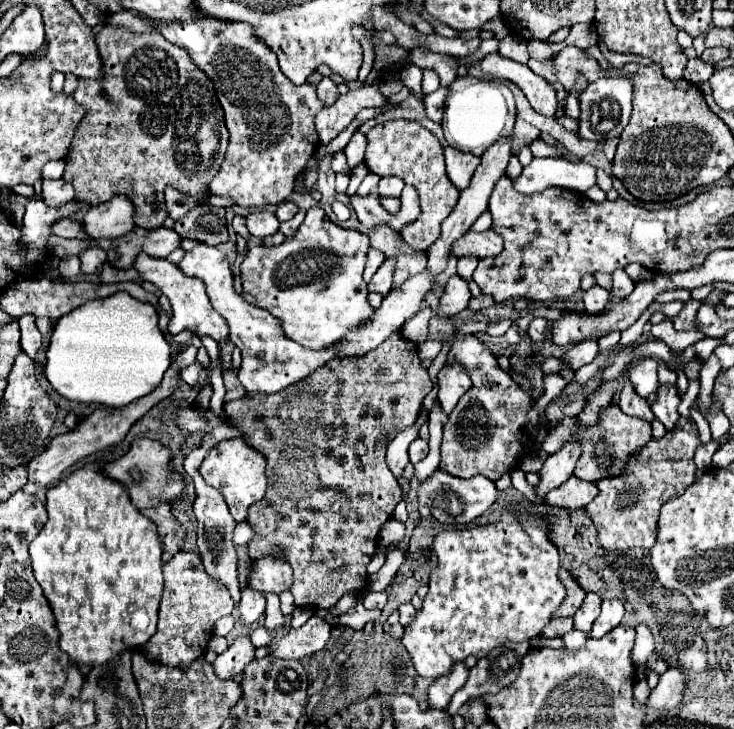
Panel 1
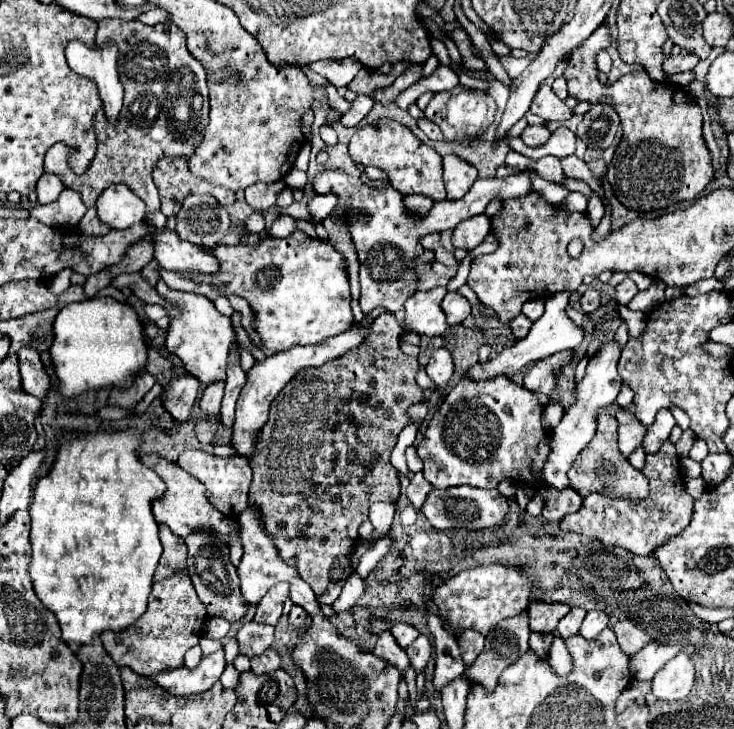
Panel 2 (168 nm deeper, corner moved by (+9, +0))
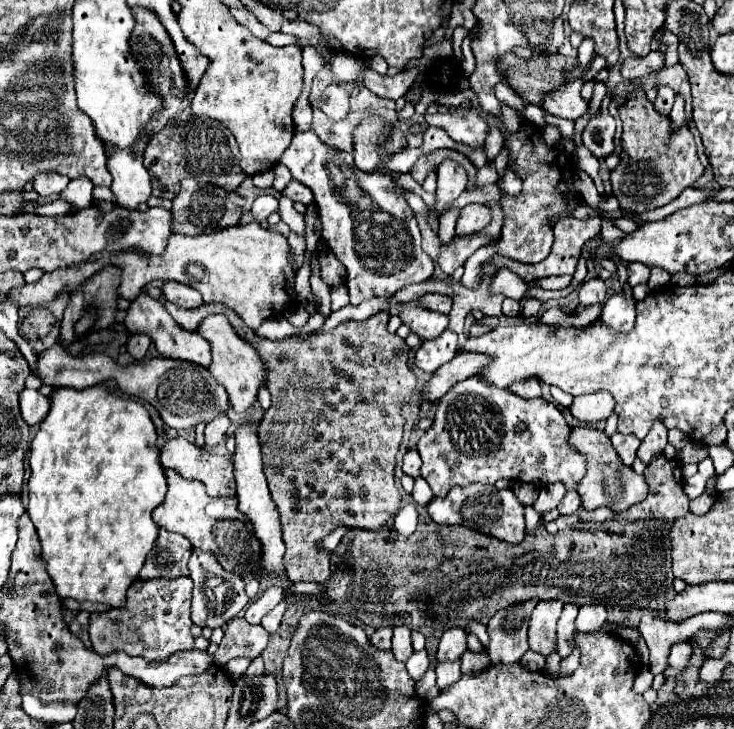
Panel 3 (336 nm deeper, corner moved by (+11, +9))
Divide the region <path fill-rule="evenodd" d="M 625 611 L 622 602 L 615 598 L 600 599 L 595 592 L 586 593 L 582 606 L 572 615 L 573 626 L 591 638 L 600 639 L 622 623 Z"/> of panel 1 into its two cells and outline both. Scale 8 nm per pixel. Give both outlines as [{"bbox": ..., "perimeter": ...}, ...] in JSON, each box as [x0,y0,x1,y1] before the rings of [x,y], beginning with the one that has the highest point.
[{"bbox":[572,592,602,635],"perimeter":[[[595,592],[586,593],[582,606],[572,615],[574,629],[590,635],[593,622],[601,612],[601,602],[602,599]]]},{"bbox":[589,598,625,639],"perimeter":[[[615,598],[602,599],[601,612],[594,620],[589,637],[600,639],[622,623],[625,613],[622,602]]]}]

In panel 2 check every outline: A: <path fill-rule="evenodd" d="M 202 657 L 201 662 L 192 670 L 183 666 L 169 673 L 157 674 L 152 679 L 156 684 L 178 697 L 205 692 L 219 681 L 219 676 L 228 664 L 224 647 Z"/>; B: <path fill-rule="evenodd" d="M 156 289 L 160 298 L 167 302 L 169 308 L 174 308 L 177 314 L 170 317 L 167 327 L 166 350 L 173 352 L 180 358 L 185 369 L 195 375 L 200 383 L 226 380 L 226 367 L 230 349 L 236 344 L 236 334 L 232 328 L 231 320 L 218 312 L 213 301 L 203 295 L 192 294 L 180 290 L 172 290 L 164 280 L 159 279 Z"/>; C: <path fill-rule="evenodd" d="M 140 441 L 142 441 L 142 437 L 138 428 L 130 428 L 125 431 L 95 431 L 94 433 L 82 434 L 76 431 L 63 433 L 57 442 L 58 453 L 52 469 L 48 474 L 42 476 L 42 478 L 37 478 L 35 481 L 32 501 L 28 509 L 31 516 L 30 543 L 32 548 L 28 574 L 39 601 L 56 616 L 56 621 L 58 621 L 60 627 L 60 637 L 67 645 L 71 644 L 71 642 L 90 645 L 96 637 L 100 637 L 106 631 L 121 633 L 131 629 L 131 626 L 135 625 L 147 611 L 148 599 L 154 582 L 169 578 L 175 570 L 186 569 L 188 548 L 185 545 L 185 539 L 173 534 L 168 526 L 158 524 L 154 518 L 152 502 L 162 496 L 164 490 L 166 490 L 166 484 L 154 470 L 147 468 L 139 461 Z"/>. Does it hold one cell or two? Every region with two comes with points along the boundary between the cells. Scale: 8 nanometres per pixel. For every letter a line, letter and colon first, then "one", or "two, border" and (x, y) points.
A: one
B: one
C: two, border (158, 524), (157, 534), (161, 545), (161, 552), (153, 575), (154, 581)

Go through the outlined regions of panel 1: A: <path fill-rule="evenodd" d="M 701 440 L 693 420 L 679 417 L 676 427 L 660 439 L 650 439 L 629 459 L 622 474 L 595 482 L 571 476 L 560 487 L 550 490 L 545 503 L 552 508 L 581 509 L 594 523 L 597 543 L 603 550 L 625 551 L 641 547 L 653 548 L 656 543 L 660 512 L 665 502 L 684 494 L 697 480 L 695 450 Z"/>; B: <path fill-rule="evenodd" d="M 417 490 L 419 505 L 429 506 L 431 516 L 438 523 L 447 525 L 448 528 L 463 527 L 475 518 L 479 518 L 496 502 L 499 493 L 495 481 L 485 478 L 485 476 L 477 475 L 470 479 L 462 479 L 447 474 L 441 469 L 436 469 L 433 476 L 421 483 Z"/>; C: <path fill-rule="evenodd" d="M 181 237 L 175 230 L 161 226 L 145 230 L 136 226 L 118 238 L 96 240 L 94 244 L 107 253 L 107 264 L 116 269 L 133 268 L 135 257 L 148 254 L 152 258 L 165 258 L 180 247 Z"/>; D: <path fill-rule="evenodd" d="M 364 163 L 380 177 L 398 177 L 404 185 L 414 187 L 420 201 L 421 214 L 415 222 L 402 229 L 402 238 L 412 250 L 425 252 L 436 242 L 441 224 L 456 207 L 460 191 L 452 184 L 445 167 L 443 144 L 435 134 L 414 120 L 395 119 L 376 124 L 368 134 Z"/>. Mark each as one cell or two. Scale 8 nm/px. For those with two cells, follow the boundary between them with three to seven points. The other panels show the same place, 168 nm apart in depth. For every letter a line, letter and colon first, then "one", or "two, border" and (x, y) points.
A: two, border (596, 483), (597, 494), (581, 509)
B: one
C: one
D: one

